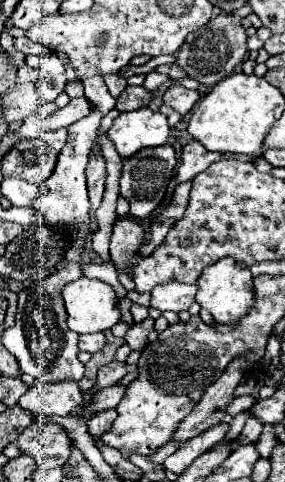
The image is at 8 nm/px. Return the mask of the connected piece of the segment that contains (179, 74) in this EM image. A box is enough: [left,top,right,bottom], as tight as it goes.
[155,63,187,79]

